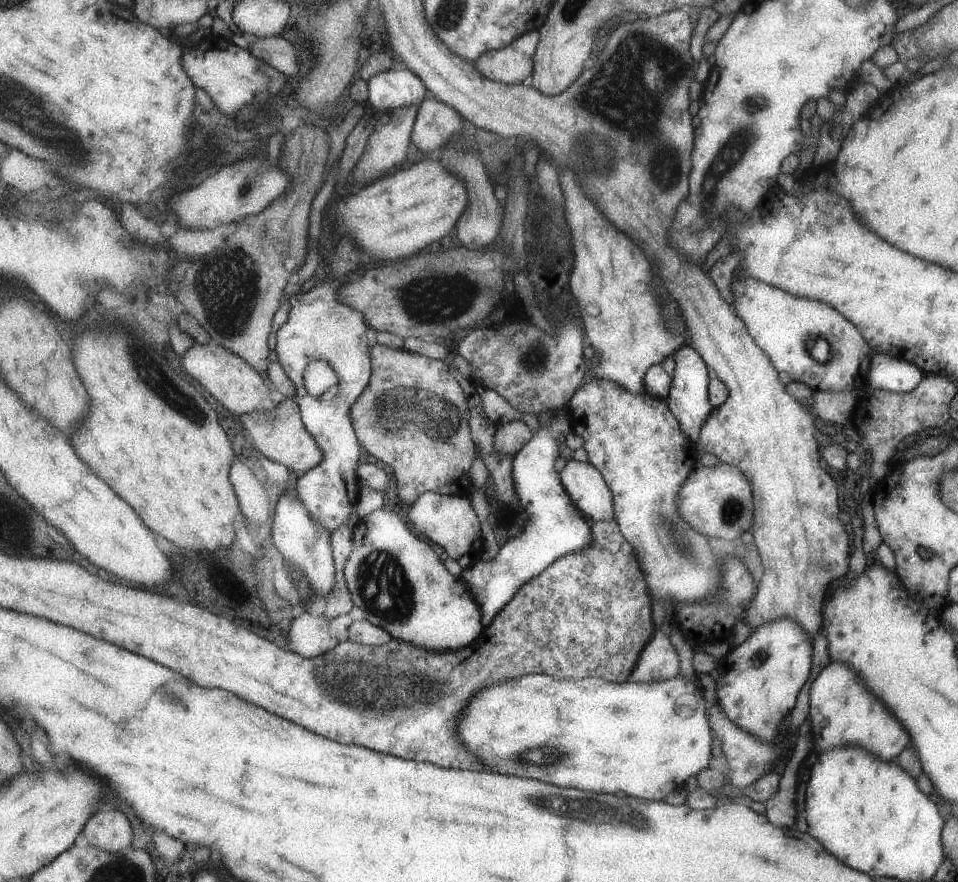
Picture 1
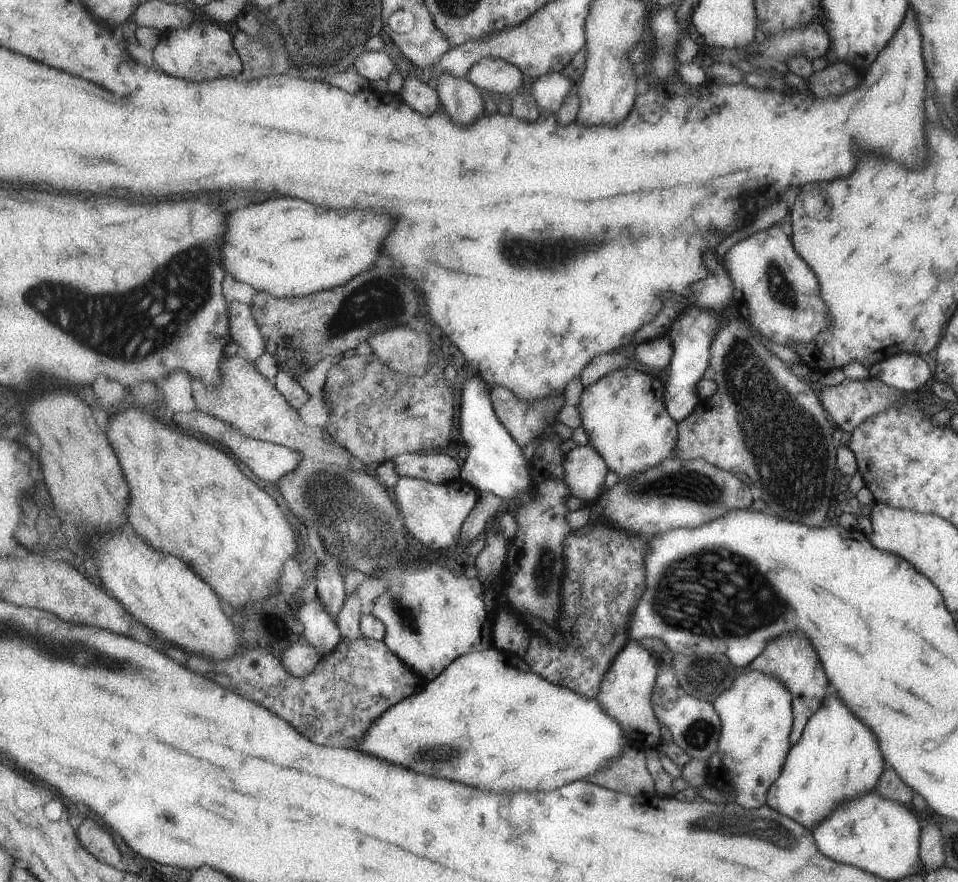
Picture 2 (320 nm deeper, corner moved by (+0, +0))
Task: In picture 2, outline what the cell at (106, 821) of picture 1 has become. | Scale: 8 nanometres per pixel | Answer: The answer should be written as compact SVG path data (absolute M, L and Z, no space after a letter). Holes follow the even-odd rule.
M87 818L76 831L84 847L100 861L117 866L123 860L113 834L93 818Z

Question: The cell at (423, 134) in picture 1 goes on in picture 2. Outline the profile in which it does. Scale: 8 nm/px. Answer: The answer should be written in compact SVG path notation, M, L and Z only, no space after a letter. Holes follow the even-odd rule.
M405 77L398 92L406 105L409 105L415 112L429 116L437 110L439 100L435 87L427 86L427 83L419 82L414 77Z

